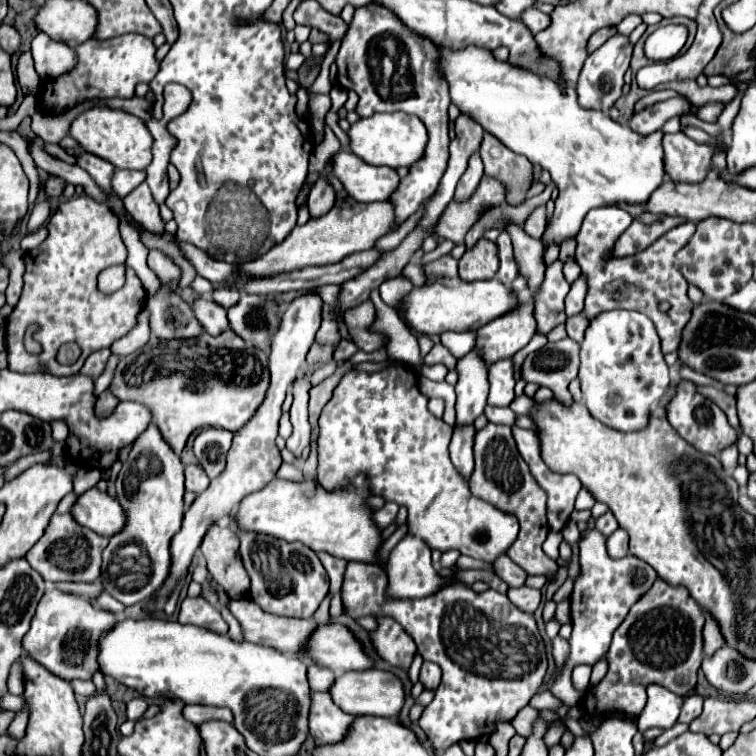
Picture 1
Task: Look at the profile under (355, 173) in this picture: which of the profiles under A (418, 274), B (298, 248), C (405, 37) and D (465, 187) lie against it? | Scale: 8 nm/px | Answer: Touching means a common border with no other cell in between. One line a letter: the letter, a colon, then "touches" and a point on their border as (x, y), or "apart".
A: apart
B: touches (366, 202)
C: touches (395, 190)
D: apart

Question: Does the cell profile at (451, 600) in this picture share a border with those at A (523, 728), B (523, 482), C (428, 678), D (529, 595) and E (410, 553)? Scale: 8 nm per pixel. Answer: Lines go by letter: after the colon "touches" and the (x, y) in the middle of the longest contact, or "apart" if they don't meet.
A: touches (518, 711)
B: apart
C: touches (440, 671)
D: touches (517, 606)
E: touches (407, 599)

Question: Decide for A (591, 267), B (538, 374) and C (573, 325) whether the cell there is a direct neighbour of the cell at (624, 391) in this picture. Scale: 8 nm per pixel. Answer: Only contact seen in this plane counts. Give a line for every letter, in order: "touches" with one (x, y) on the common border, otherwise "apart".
A: touches (641, 313)
B: touches (578, 360)
C: touches (584, 332)

